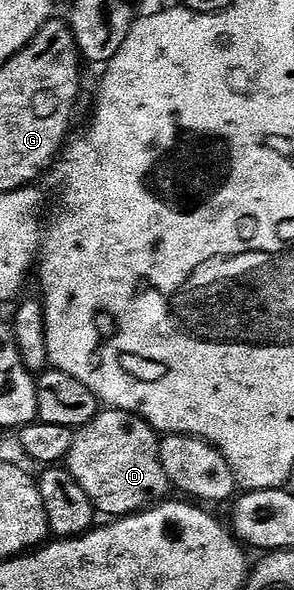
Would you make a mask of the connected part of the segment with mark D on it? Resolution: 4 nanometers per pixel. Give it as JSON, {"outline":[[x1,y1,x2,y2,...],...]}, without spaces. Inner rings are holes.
{"outline":[[105,408,97,413,95,420,91,420,74,433,67,469,71,476,75,476,83,492,91,496,91,504,98,515,110,514,108,517,113,520,125,518,129,514,139,514,170,497,171,487,167,472,163,472,163,460,159,460,160,447,161,438,158,431,137,414]]}

